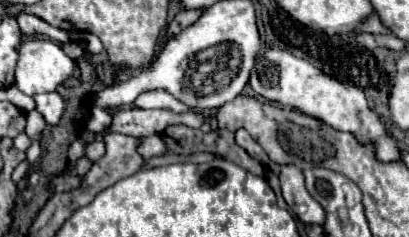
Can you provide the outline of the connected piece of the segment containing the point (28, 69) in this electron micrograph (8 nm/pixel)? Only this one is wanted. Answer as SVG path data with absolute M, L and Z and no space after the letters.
M24 36L18 48L16 86L32 96L56 90L74 70L74 62L62 52L58 42Z

